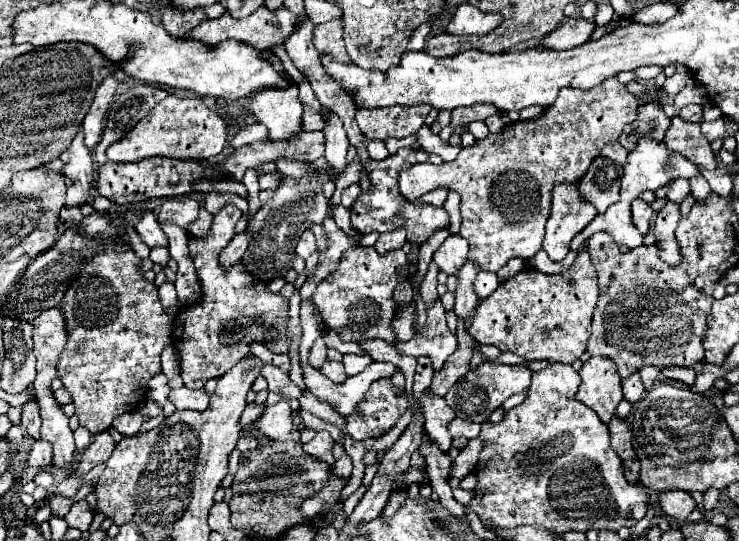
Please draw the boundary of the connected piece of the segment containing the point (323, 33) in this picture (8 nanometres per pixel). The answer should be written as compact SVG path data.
M328 22L328 24L316 26L314 46L320 54L328 54L336 62L350 62L350 56L342 42L342 22Z

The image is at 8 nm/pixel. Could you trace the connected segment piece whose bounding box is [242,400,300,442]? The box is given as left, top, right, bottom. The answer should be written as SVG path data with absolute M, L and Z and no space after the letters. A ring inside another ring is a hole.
M282 400L274 406L266 406L264 414L242 428L244 434L256 438L256 434L264 434L270 440L300 440L300 430L296 430L292 422L292 410L288 400Z

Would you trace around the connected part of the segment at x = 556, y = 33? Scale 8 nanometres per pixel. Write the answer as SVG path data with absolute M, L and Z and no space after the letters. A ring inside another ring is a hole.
M570 18L568 22L564 22L562 26L558 26L550 34L546 34L540 40L538 46L548 48L548 50L570 50L574 46L584 44L592 36L594 28L596 28L596 24L590 22L590 20Z

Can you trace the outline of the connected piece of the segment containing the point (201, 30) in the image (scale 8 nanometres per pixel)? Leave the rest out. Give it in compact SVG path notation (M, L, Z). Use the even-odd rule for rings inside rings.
M260 6L254 14L250 14L246 18L234 18L232 14L224 12L216 20L204 20L204 22L200 22L198 28L194 28L194 34L190 34L188 38L202 40L206 44L218 44L226 38L234 38L238 42L250 42L252 46L258 46L262 50L270 50L274 46L282 46L288 40L288 36L294 32L294 28L300 26L300 22L304 22L304 20L306 20L306 14L294 16L286 6L282 6L278 10L268 10L266 6Z

